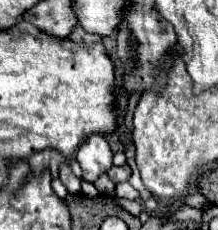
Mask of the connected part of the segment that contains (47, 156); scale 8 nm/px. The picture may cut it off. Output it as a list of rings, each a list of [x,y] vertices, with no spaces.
[[[42,150],[42,152],[36,152],[32,158],[28,158],[28,164],[34,172],[42,172],[44,168],[50,168],[52,170],[52,176],[56,178],[58,172],[60,172],[60,166],[66,162],[66,158],[58,152],[58,150]]]

